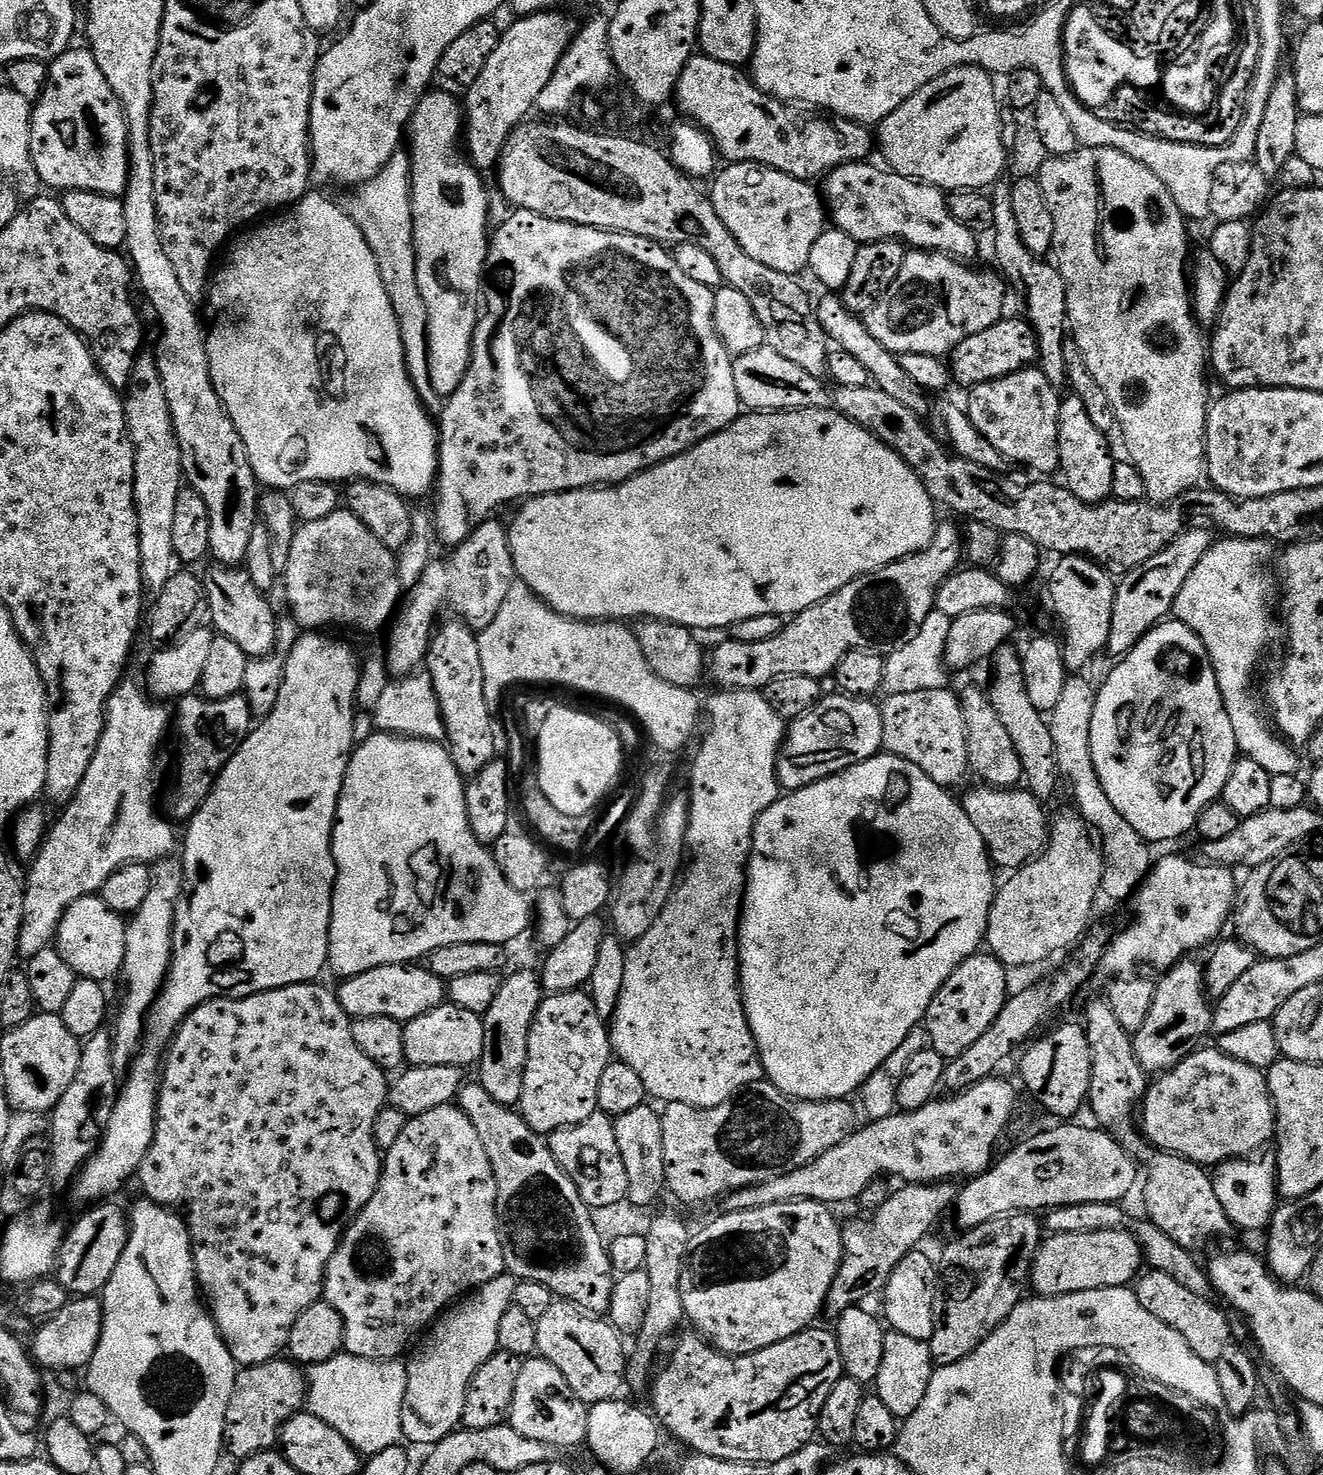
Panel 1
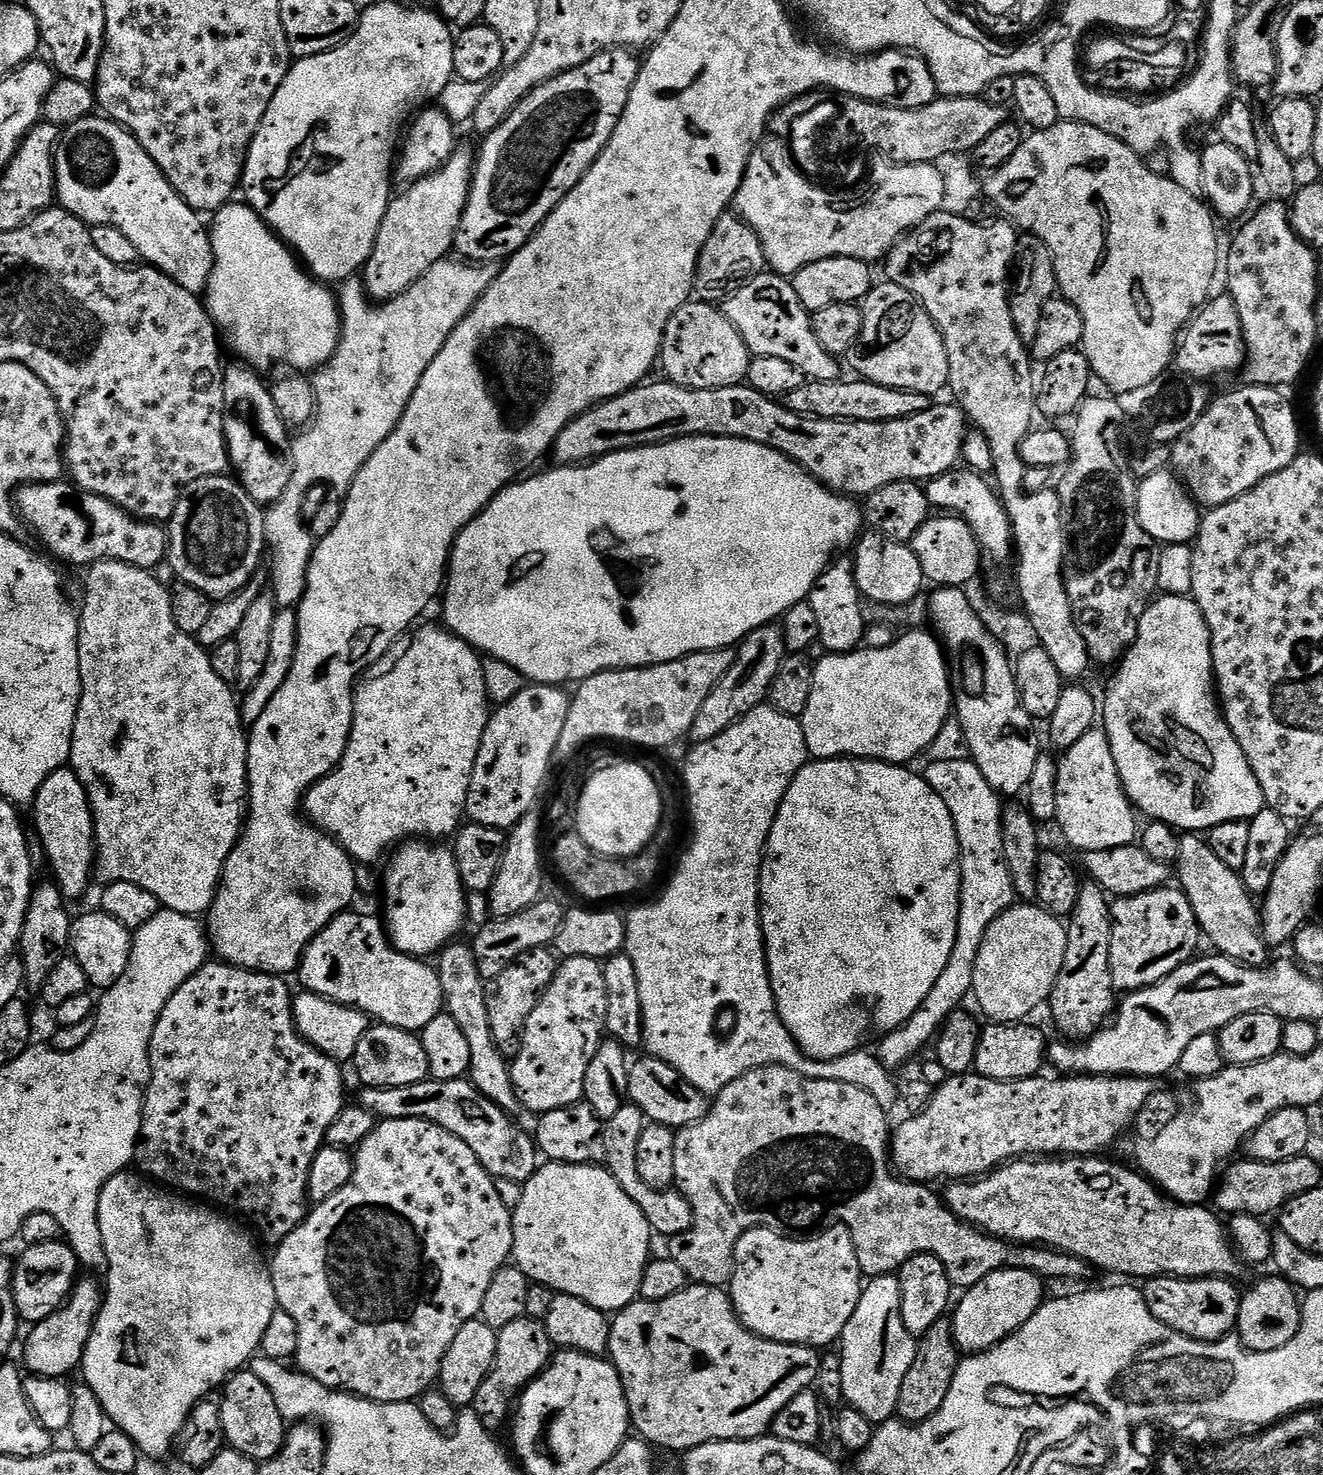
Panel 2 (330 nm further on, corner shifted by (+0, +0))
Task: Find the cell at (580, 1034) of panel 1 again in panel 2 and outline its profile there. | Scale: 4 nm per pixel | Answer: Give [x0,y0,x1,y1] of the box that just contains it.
[510,956,606,1114]

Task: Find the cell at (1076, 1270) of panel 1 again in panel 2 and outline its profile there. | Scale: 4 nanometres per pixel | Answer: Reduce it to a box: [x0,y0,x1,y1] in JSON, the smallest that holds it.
[950,1269,1045,1354]

